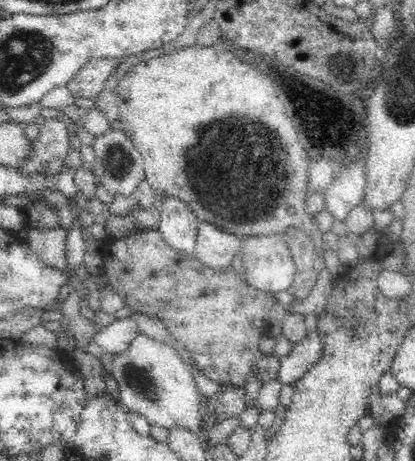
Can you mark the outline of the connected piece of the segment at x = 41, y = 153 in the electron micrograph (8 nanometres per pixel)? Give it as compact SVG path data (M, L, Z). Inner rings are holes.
M48 119L39 126L39 134L32 141L32 153L18 170L26 176L55 174L62 169L70 146L66 119Z

